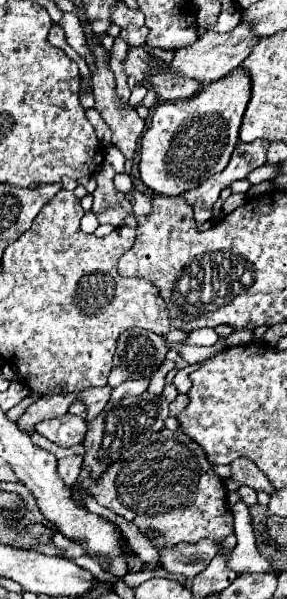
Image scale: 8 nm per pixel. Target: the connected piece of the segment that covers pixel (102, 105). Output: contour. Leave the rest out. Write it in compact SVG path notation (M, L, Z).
M88 45L90 51L96 55L96 73L92 75L92 83L94 83L94 97L96 97L96 111L104 117L104 121L110 125L112 129L112 145L120 149L120 153L130 159L134 157L136 153L136 147L138 147L138 139L144 131L144 119L138 117L138 113L134 111L134 107L130 107L128 103L122 103L120 97L116 95L116 81L114 81L114 73L110 71L108 67L108 61L106 61L106 49L102 45Z

